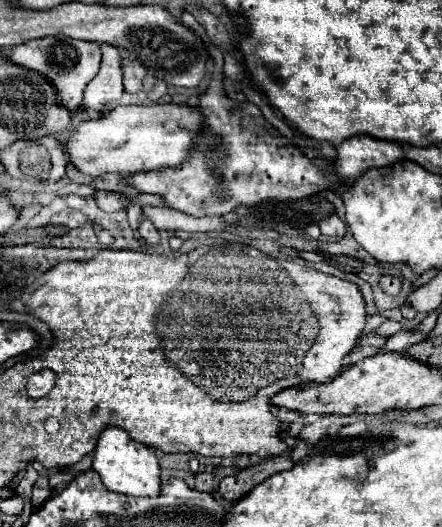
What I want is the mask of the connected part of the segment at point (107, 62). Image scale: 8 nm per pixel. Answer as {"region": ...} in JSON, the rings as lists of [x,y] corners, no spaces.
{"region":[[[101,43],[101,67],[85,89],[85,103],[97,111],[105,111],[107,105],[117,103],[123,95],[121,81],[121,55],[119,49]]]}

